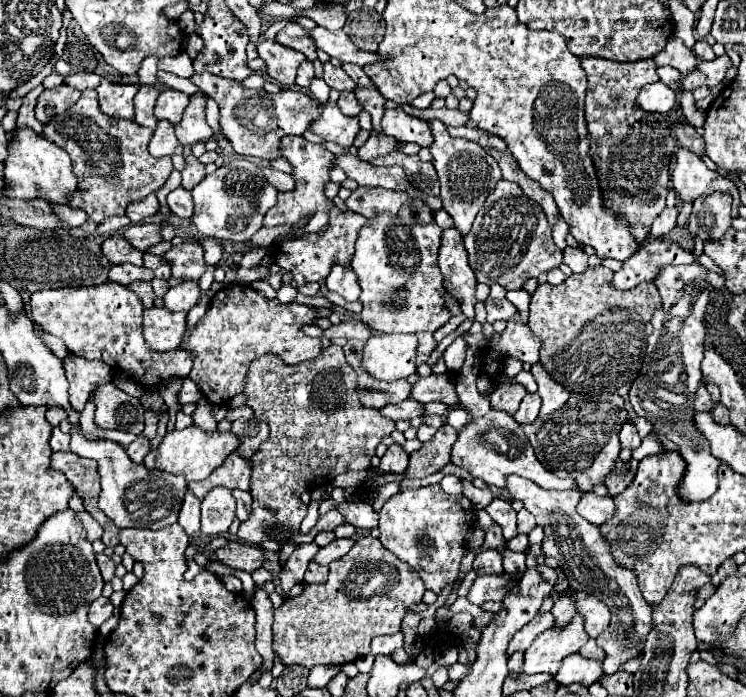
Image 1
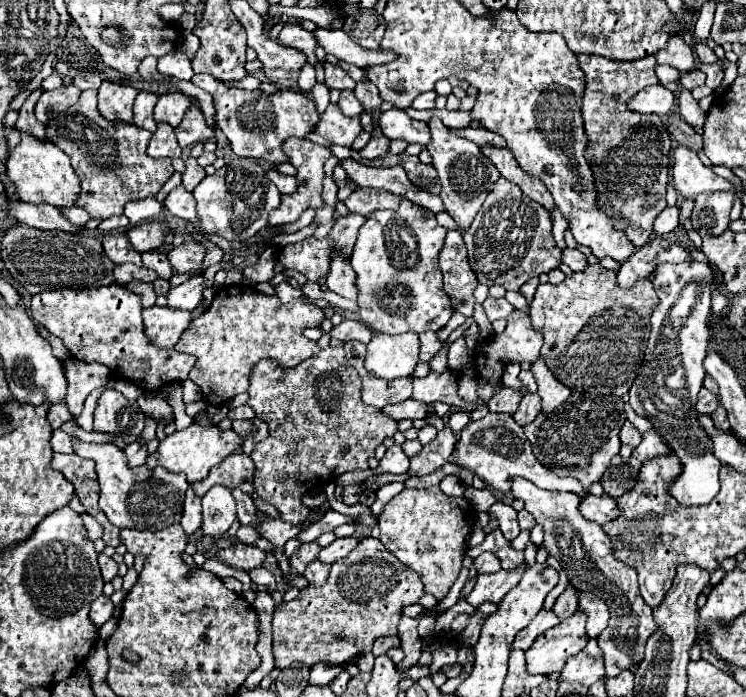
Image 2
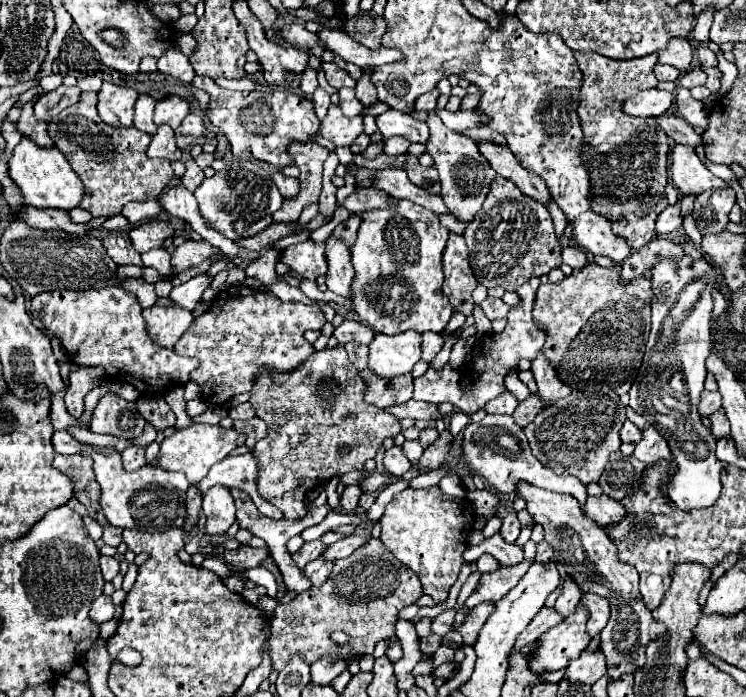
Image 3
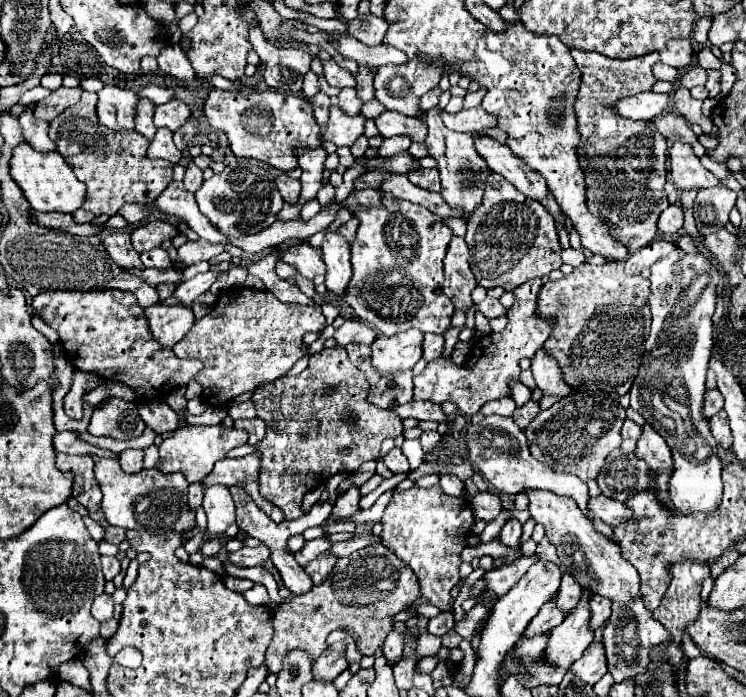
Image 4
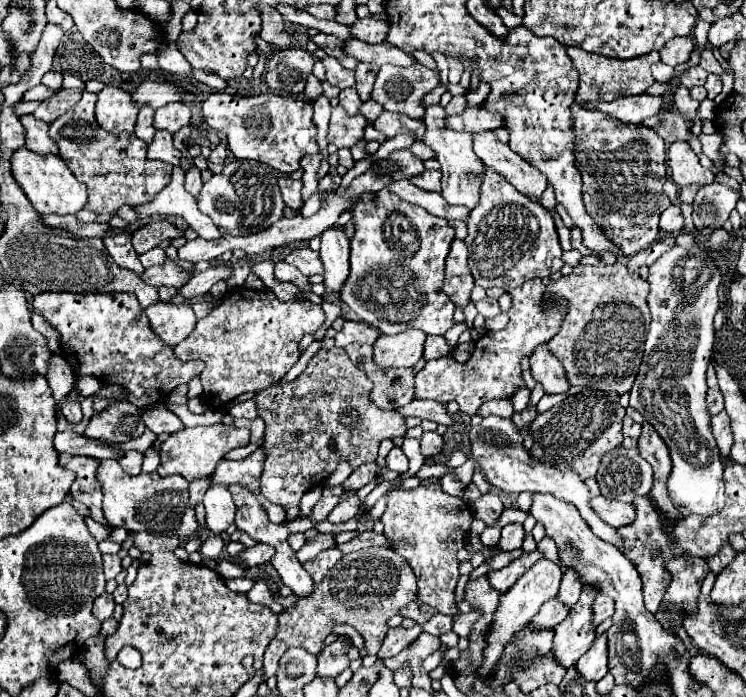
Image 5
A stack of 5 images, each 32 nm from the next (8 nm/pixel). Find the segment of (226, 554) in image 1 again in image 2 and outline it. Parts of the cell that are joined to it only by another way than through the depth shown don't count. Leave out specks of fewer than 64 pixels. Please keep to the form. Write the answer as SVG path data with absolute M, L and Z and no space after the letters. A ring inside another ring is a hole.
M236 542L234 546L230 548L224 548L224 550L218 550L218 558L232 566L232 568L238 568L238 570L254 570L254 568L260 568L264 558L266 558L266 552L256 548L256 546L246 546L242 542Z

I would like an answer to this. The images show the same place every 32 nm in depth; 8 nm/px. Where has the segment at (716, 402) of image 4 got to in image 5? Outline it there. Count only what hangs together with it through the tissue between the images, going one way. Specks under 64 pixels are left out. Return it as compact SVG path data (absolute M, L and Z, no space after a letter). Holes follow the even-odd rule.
M710 388L706 394L706 406L708 406L708 414L714 416L724 408L724 398L722 392L718 388Z

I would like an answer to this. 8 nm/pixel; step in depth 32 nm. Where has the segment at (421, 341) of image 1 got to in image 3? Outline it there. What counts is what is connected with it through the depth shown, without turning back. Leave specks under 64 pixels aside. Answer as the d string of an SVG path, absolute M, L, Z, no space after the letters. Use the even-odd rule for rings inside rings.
M424 332L422 334L422 360L430 362L440 350L442 350L442 336L434 334L434 332Z

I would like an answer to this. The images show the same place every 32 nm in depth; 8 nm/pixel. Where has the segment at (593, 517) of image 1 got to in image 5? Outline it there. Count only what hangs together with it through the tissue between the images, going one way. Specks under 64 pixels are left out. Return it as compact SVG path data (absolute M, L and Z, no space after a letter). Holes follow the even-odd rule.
M604 496L592 498L590 500L590 508L610 526L618 528L624 524L630 524L634 520L634 508L630 504L618 502L618 500L610 500Z

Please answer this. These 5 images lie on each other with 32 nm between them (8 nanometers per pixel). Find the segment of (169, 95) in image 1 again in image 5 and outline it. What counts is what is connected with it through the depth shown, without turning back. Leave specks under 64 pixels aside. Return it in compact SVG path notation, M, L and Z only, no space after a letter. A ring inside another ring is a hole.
M184 102L166 104L166 106L158 108L156 116L154 116L154 126L164 128L172 134L178 132L178 128L182 128L188 122L190 122L190 108Z

